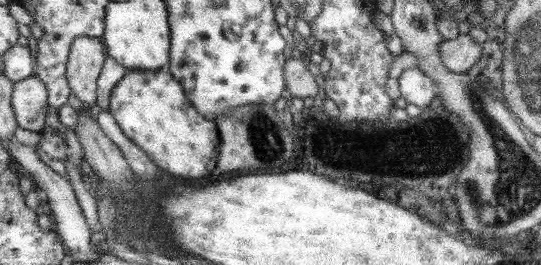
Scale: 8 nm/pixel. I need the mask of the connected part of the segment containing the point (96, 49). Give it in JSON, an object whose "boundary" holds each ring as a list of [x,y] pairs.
{"boundary":[[[77,36],[67,59],[67,78],[71,90],[80,101],[93,106],[97,99],[100,73],[104,69],[105,49],[95,36]]]}

